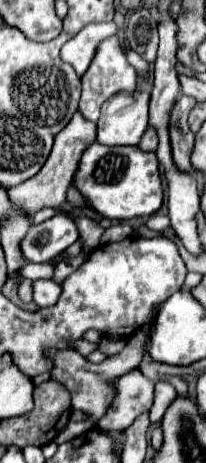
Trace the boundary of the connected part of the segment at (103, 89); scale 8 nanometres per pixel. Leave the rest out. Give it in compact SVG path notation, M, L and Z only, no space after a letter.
M111 36L111 38L105 38L101 44L99 44L99 50L95 52L95 58L89 66L89 70L83 74L81 78L83 82L83 90L81 90L81 102L79 102L79 112L83 114L83 118L91 120L91 122L97 122L99 118L99 108L101 104L111 98L113 94L117 92L133 92L137 88L137 72L135 68L127 62L127 56L123 52L123 46L119 42L117 36Z

